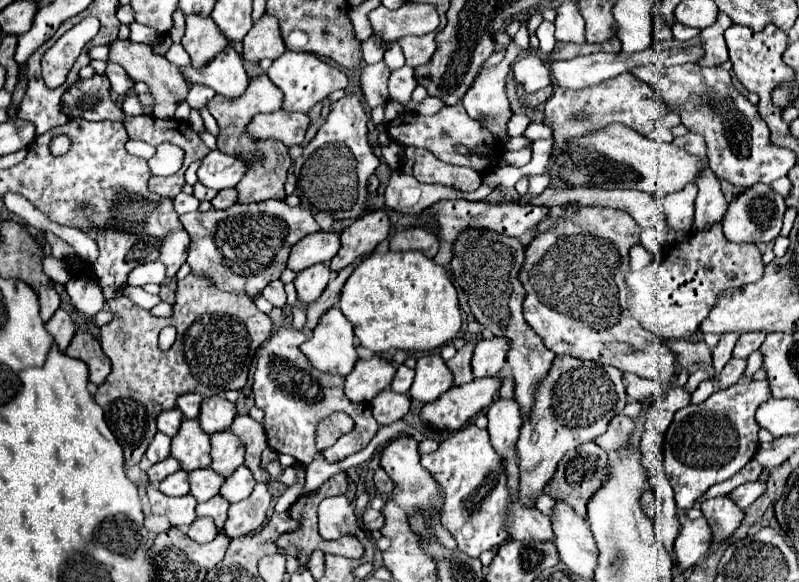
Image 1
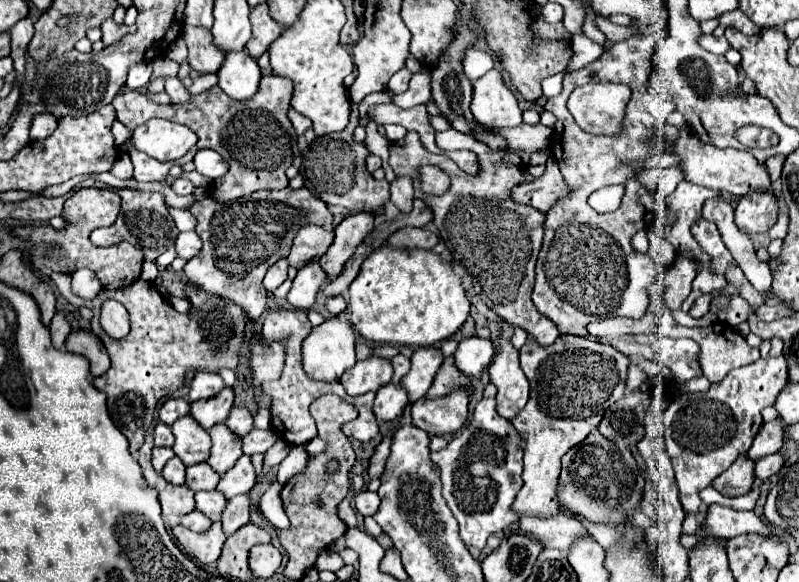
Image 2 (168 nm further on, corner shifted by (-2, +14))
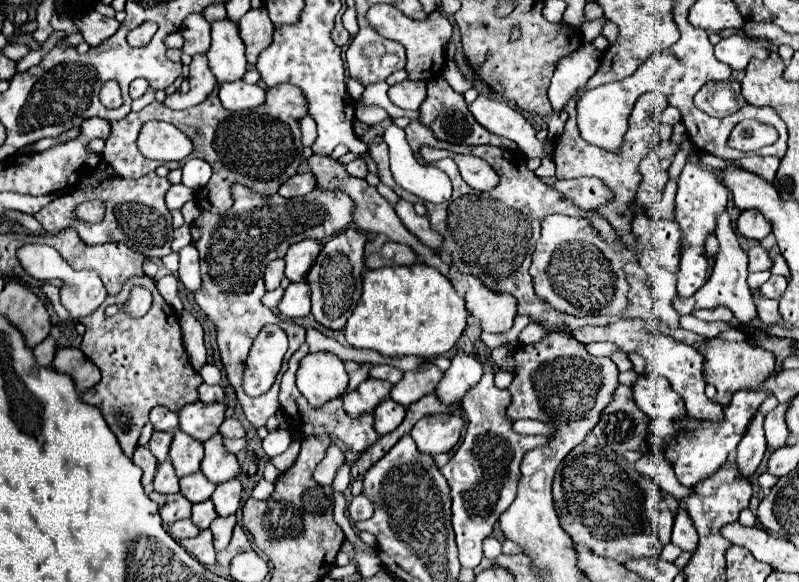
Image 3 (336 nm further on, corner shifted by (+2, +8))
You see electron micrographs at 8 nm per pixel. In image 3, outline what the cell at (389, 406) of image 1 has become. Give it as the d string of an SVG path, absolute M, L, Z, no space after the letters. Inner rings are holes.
M391 398L383 400L375 410L373 410L373 418L375 418L375 432L379 436L385 436L389 432L393 432L405 418L405 408L397 402L393 402Z

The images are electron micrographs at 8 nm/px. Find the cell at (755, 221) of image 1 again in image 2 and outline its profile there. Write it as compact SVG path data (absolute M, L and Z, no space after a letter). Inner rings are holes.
M753 190L739 198L735 208L735 224L745 234L767 232L777 222L779 196L767 190Z

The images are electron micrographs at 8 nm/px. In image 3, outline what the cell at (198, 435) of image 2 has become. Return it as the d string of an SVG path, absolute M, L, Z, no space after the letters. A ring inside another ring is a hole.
M177 430L173 436L173 442L171 442L169 458L171 458L173 468L179 478L193 474L199 470L199 464L203 460L203 442Z

